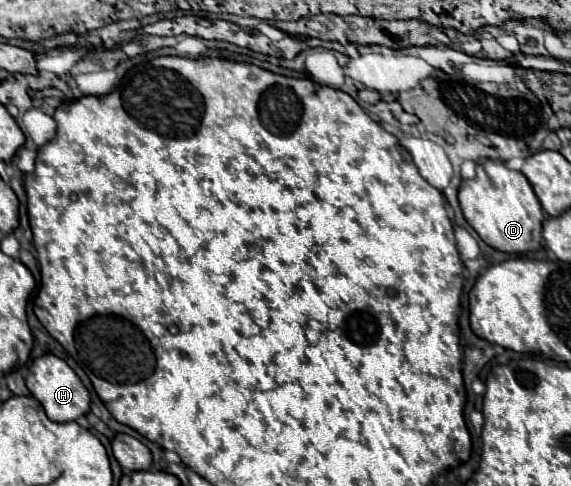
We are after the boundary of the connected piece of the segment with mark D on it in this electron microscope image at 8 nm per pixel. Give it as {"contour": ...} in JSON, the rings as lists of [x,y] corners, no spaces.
{"contour":[[[483,159],[477,165],[475,179],[463,179],[459,185],[459,205],[467,223],[493,249],[503,253],[529,253],[541,245],[545,213],[527,177],[507,169],[503,161]]]}

